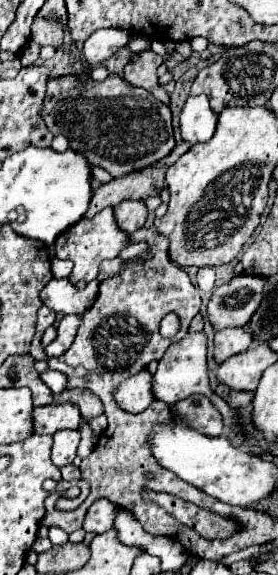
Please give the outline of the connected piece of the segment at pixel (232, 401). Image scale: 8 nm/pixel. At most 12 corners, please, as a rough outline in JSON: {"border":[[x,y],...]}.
{"border":[[220,384],[216,394],[234,408],[252,404],[253,392],[230,390]]}

